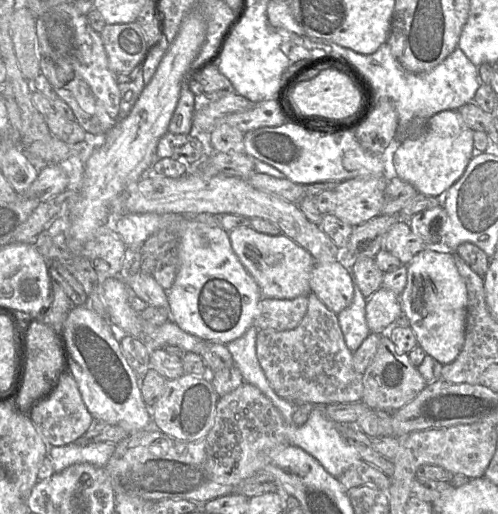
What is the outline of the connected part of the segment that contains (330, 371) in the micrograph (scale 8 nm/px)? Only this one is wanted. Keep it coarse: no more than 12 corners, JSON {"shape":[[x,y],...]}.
{"shape":[[312,292],[297,327],[258,329],[269,384],[295,405],[362,402],[337,314]]}

